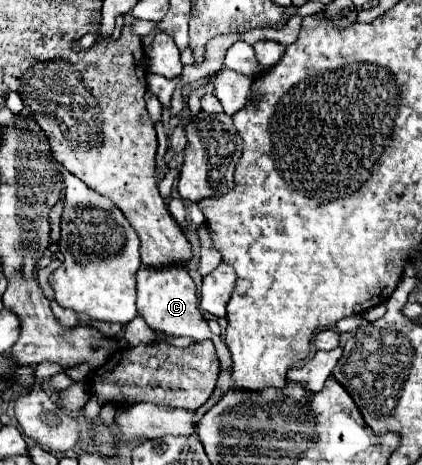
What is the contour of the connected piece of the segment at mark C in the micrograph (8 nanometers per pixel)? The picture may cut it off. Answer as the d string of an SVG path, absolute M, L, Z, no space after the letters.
M177 263L163 265L163 267L141 265L141 269L137 271L137 311L147 321L147 325L157 333L165 333L171 337L187 335L195 341L210 339L215 345L221 367L231 369L229 349L220 336L211 333L207 321L203 319L203 315L199 311L199 303L197 303L195 283L189 277L185 265L177 265Z

